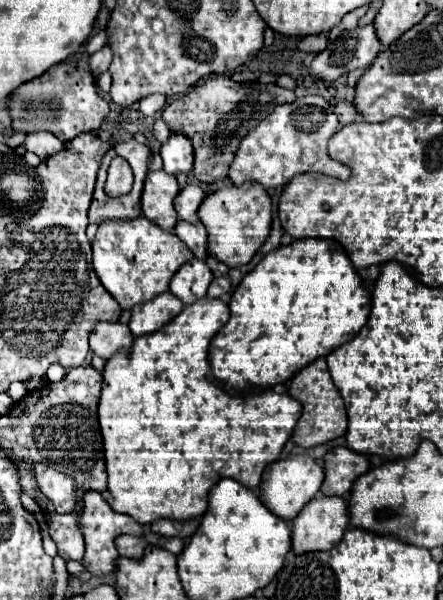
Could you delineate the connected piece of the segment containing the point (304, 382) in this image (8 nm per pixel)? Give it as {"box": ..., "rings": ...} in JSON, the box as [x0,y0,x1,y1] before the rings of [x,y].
{"box":[288,358,348,448],"rings":[[[318,358],[314,362],[310,362],[306,368],[302,368],[288,386],[290,396],[294,396],[298,402],[302,402],[302,416],[294,428],[292,440],[302,446],[302,448],[312,448],[324,442],[330,442],[338,436],[346,434],[346,426],[348,426],[348,416],[346,416],[346,406],[344,400],[338,392],[338,388],[334,386],[328,366],[326,366],[326,358]]]}

